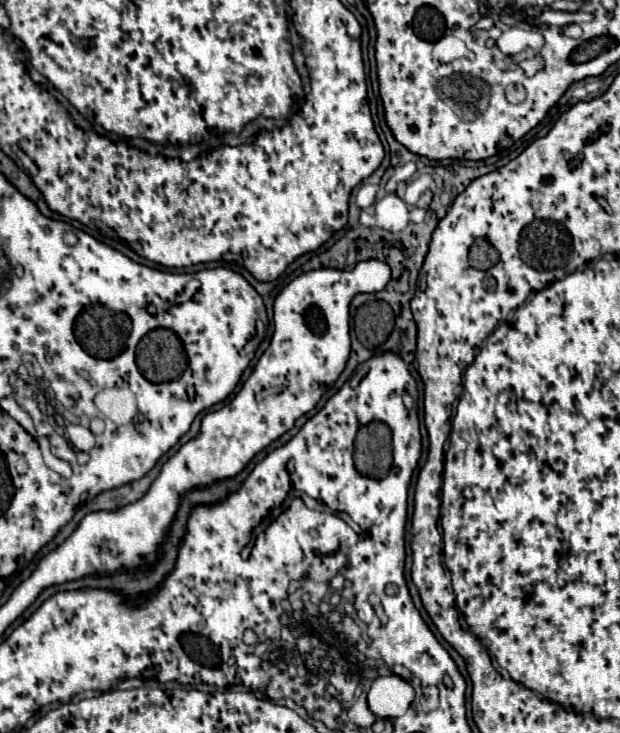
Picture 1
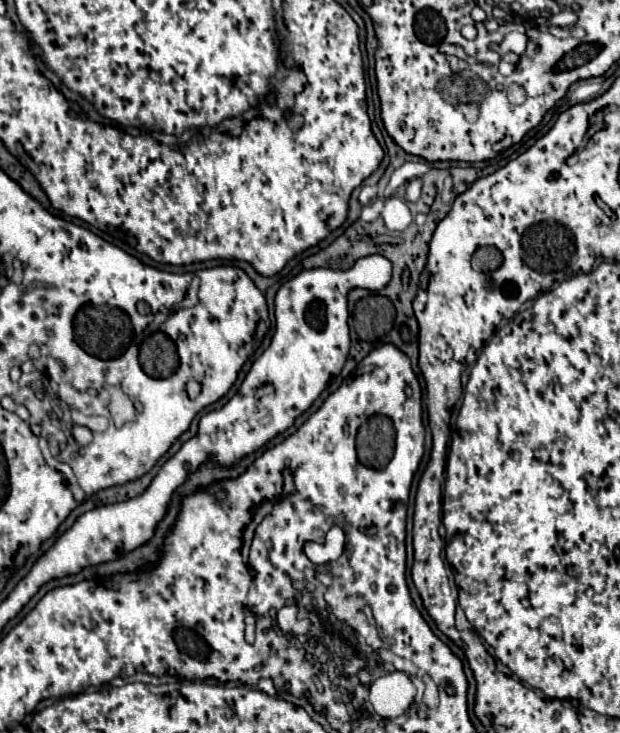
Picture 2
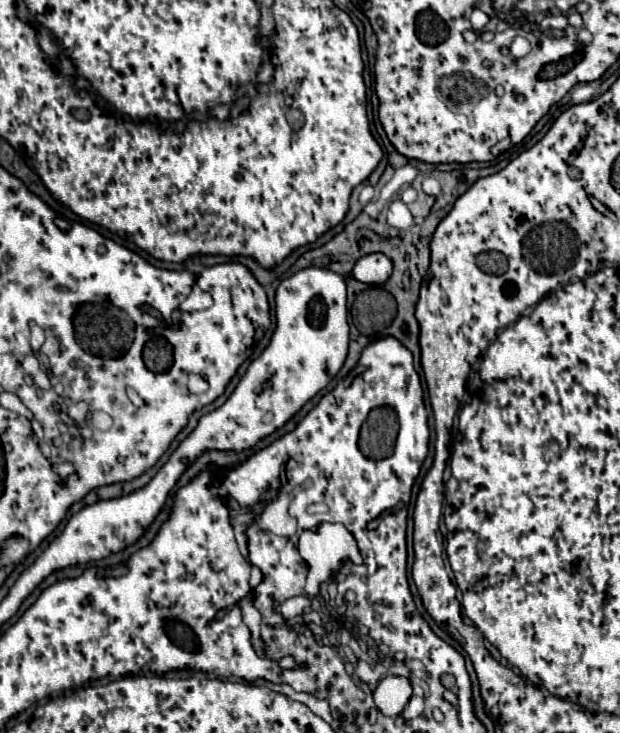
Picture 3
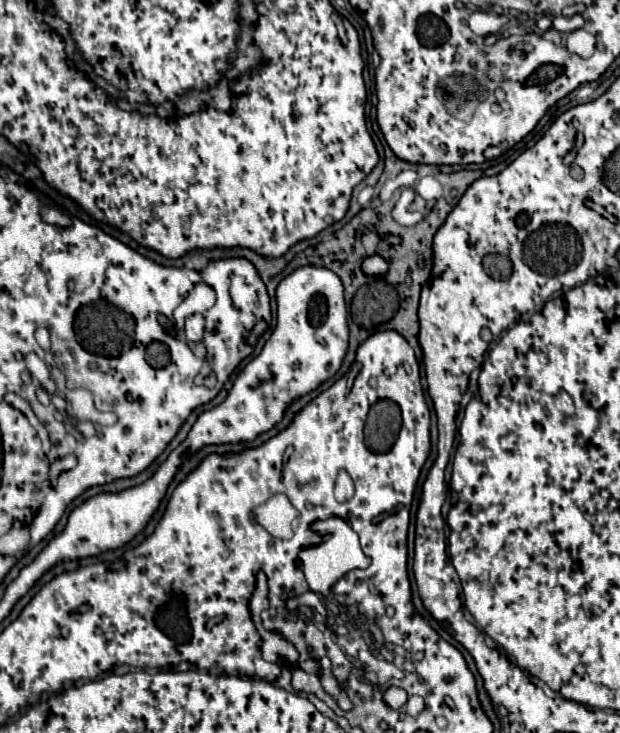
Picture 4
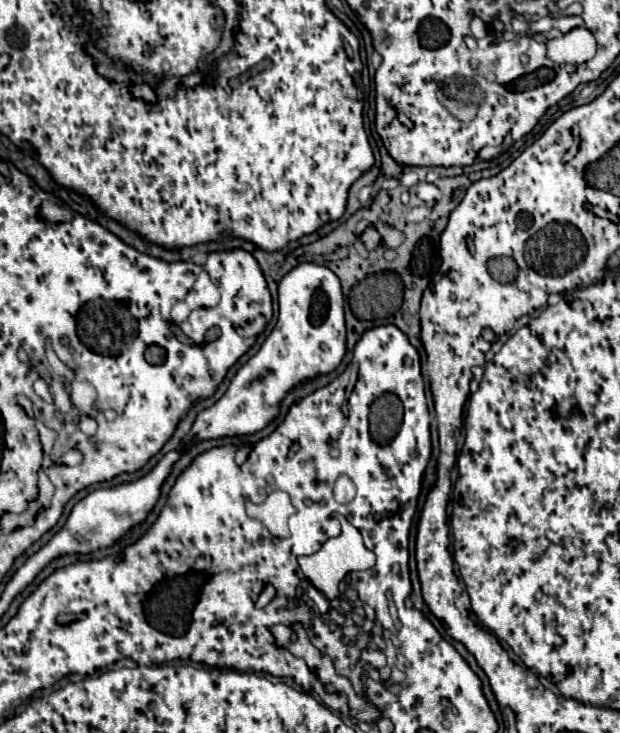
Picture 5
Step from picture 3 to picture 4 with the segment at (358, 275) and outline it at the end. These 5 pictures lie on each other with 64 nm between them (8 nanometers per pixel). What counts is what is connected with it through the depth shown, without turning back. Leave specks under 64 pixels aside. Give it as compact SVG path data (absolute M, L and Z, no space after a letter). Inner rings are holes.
M374 254L374 256L364 258L364 262L362 262L362 270L367 275L384 277L386 276L386 272L388 272L388 262L386 262L382 256Z

